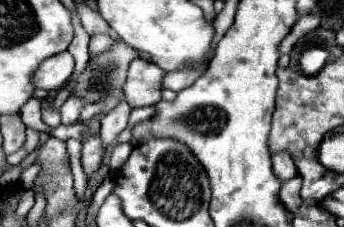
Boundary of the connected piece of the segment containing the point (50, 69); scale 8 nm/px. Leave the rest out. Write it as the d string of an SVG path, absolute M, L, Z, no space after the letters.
M63 51L63 53L57 53L57 55L49 57L35 71L33 87L45 89L45 91L61 89L63 83L71 77L73 67L75 67L75 61L73 61L69 51Z

